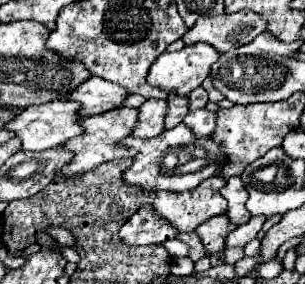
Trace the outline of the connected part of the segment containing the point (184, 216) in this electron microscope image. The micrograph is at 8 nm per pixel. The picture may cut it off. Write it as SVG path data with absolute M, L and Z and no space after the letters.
M208 178L190 192L158 192L152 206L180 232L194 232L202 222L226 212L226 200L220 194L224 184L224 178Z

